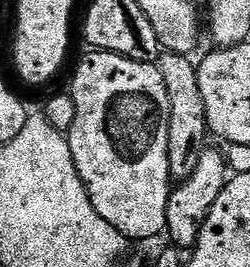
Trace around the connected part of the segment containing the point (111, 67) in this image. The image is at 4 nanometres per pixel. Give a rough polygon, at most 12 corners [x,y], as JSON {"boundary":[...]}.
{"boundary":[[91,51],[65,134],[101,219],[167,228],[158,64]]}

